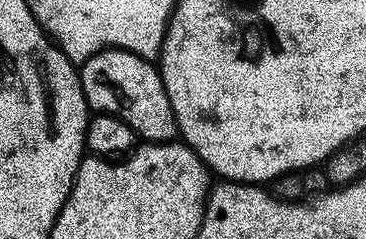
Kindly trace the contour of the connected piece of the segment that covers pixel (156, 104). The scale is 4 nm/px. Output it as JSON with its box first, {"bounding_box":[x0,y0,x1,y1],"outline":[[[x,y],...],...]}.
{"bounding_box":[79,48,176,142],"outline":[[[104,48],[88,60],[82,61],[79,81],[87,99],[87,107],[92,113],[107,112],[121,118],[143,142],[171,142],[176,139],[175,115],[169,102],[169,94],[165,90],[163,73],[152,61],[141,58],[135,52],[126,52],[124,48]]]}

